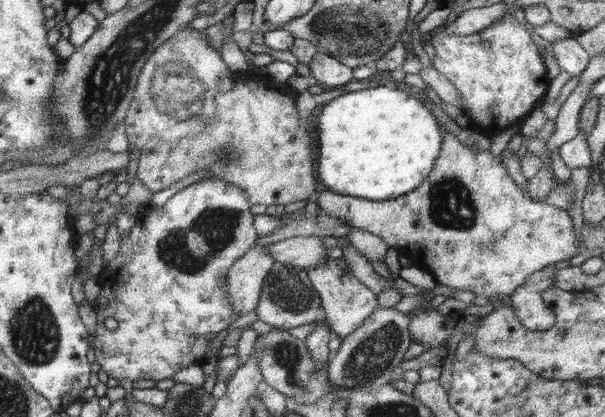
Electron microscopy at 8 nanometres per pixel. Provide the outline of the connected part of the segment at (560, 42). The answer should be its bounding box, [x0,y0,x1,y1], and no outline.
[548,36,589,77]

